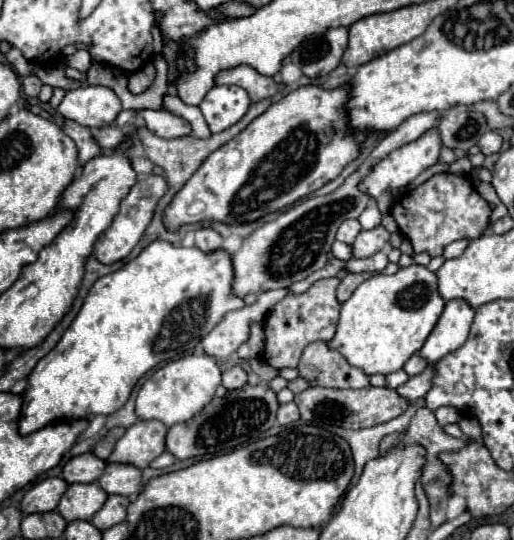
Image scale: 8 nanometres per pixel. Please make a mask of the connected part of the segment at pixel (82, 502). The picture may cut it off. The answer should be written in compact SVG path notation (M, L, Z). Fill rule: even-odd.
M72 483L62 495L56 511L66 521L74 521L74 519L90 521L106 499L108 493L98 483Z

